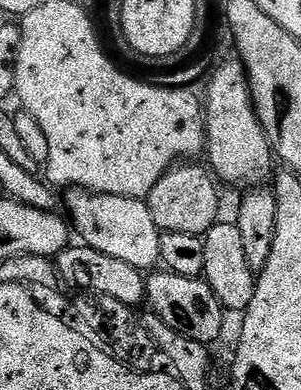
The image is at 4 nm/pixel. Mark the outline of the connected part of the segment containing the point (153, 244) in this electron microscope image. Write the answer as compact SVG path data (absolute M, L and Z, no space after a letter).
M73 189L68 192L65 203L69 206L68 218L71 220L72 230L75 232L82 244L99 253L105 253L107 257L113 257L115 261L127 261L127 265L135 265L143 273L156 268L160 264L159 241L162 232L158 231L157 226L151 221L149 206L137 197L125 195L94 195L91 191Z

